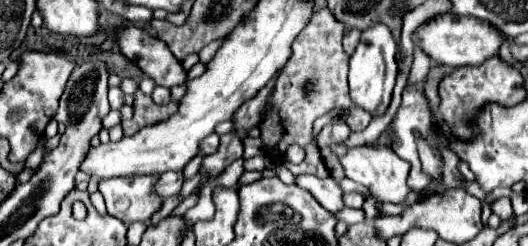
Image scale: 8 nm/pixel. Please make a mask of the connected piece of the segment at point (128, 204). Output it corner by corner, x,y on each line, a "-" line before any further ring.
114,177
100,179
98,191
104,195
108,213
120,221
150,221
162,201
154,193
158,177

